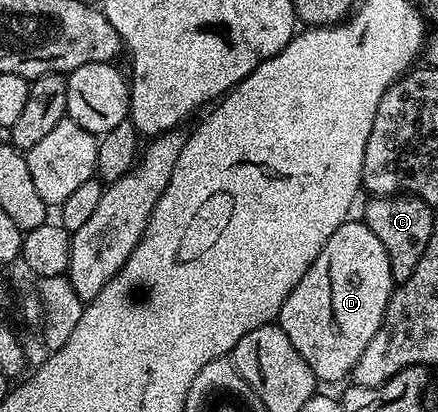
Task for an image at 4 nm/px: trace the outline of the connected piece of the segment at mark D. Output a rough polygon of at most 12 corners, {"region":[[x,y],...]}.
{"region":[[349,218],[278,323],[317,381],[351,377],[394,281]]}

